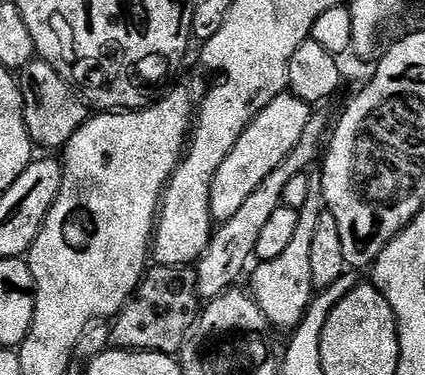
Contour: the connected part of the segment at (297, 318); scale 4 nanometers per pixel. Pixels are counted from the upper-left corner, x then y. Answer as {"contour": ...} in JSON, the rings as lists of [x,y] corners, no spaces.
{"contour":[[[311,181],[308,200],[304,200],[304,208],[298,211],[298,223],[296,224],[296,236],[292,236],[288,249],[276,260],[258,262],[249,271],[249,293],[253,294],[256,304],[264,312],[267,323],[278,330],[294,330],[302,322],[302,317],[312,306],[312,299],[316,293],[316,287],[312,280],[309,252],[312,249],[312,236],[316,233],[316,220],[324,213],[322,200],[321,181]]]}

